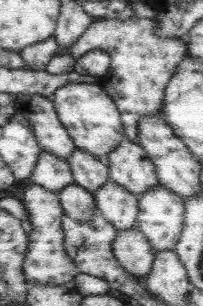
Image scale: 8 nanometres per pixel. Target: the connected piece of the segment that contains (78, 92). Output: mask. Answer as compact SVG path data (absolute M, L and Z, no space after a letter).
M97 81L65 83L53 93L51 98L57 116L68 131L68 136L72 139L75 148L82 149L100 160L105 160L112 149L116 149L116 146L125 139L120 112L114 100Z

